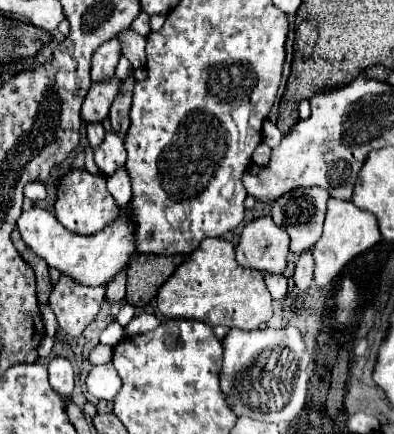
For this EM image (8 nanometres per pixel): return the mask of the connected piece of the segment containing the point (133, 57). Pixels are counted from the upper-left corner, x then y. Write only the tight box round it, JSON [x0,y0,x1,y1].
[117,29,145,71]

